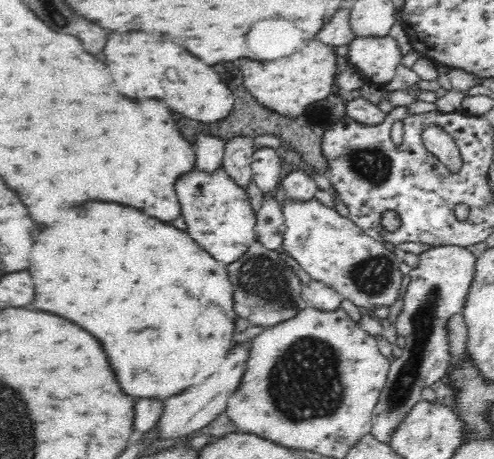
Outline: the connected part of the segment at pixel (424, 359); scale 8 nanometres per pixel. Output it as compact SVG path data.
M461 244L438 245L419 254L418 265L409 272L410 282L402 296L404 305L395 322L397 335L405 337L406 343L402 355L391 364L387 382L373 410L372 433L377 440L388 443L391 430L422 399L420 392L449 374L453 364L449 323L466 309L477 260L478 256Z

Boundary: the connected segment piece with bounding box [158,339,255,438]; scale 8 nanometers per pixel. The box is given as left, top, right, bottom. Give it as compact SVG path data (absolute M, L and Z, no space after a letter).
M252 339L235 344L214 373L211 373L202 382L190 385L178 394L166 399L166 412L164 412L162 420L158 422L158 427L162 429L165 438L176 438L196 432L212 422L222 410L227 408L230 395L233 395L241 387L242 380L248 373L254 344Z

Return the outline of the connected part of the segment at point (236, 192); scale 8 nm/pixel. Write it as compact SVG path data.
M224 164L218 165L214 170L194 166L180 173L176 180L176 194L187 231L216 260L229 265L238 260L256 240L256 210L250 203L246 187L230 175Z

